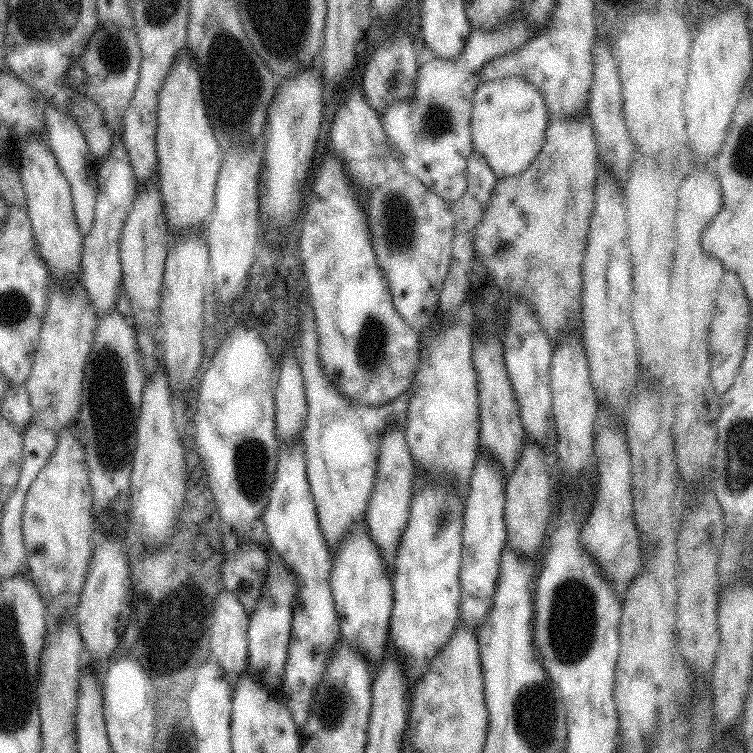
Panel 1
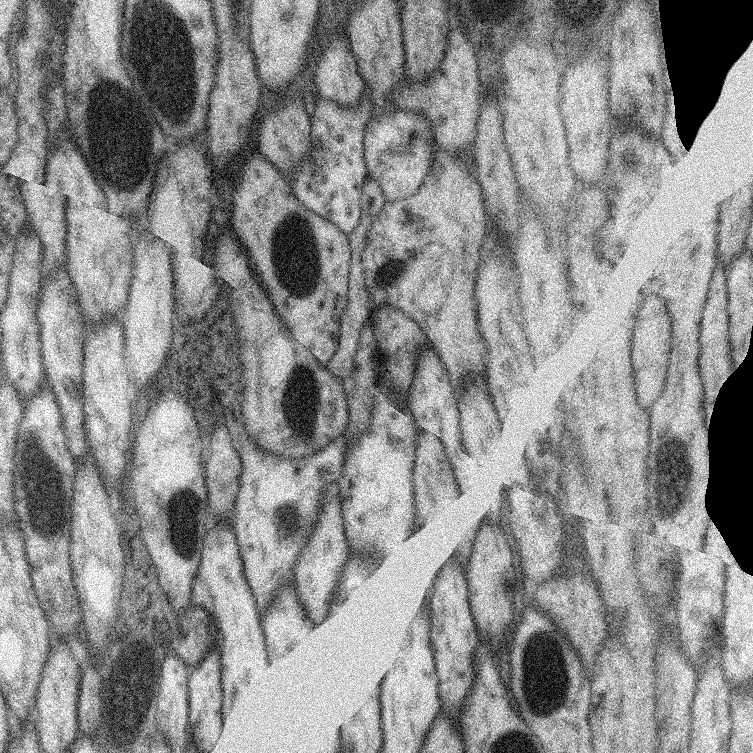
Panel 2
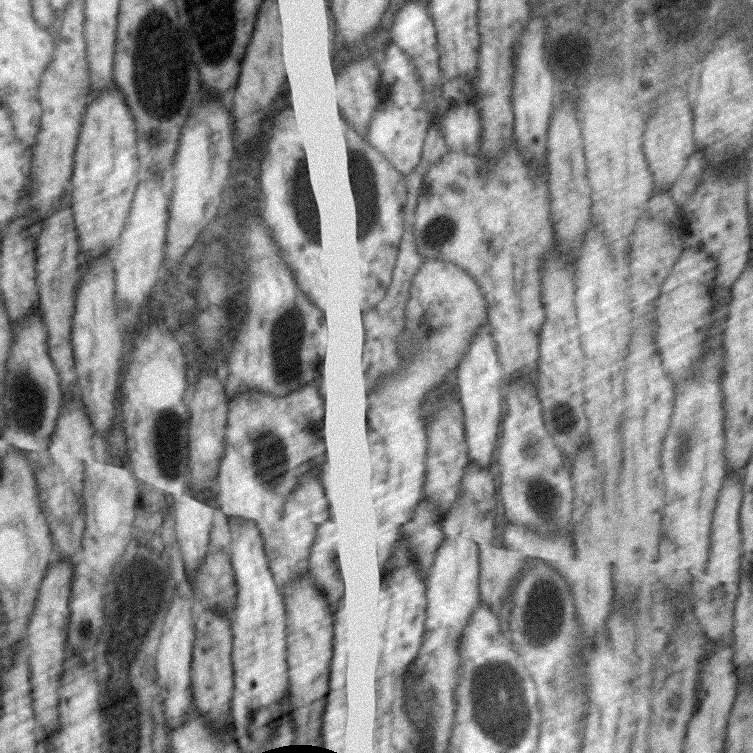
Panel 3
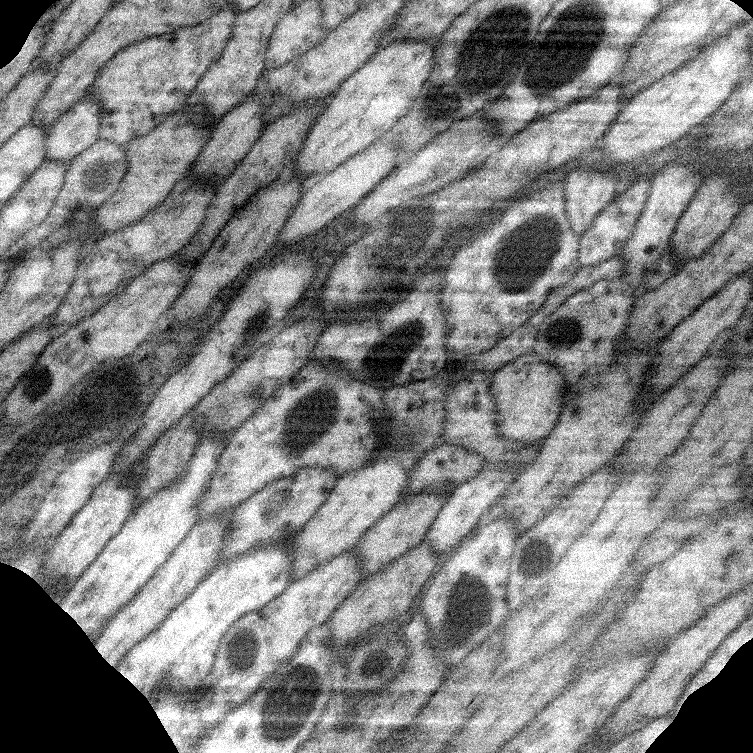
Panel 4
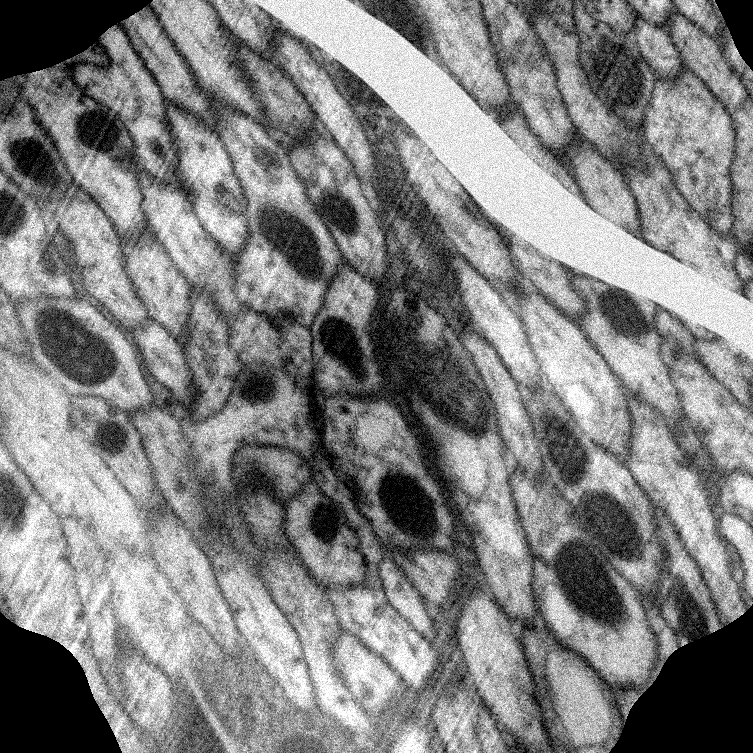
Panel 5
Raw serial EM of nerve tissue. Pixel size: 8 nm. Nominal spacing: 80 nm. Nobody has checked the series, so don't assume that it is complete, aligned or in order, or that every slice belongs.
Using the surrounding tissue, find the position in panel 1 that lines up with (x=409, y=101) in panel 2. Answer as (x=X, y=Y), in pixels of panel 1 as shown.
(x=520, y=75)

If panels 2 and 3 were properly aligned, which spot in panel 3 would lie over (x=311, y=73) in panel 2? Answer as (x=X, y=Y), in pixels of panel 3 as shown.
(x=385, y=10)

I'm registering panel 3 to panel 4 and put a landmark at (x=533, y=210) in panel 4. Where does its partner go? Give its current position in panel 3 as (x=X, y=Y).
(x=291, y=163)

